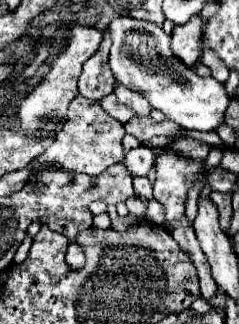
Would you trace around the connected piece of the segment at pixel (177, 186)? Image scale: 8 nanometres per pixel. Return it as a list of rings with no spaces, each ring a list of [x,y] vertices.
[[[163,154],[155,164],[157,178],[153,184],[153,198],[163,204],[167,222],[179,218],[185,212],[187,190],[203,174],[203,162],[191,162],[189,158],[179,158],[177,154]]]

